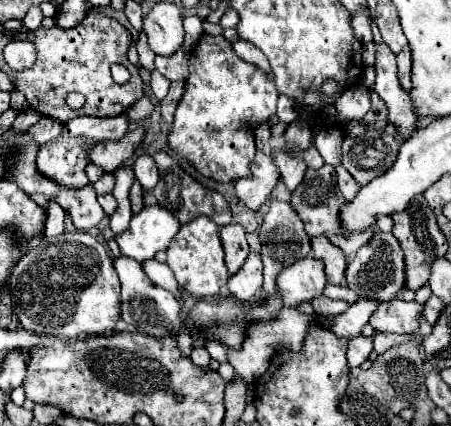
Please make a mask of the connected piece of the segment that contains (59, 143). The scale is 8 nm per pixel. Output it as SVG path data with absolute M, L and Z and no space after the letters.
M64 137L48 141L40 147L36 165L44 175L64 183L66 187L84 187L88 183L86 165L88 165L88 139L86 137Z

